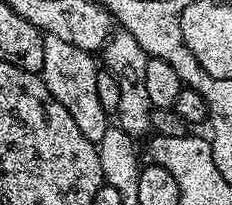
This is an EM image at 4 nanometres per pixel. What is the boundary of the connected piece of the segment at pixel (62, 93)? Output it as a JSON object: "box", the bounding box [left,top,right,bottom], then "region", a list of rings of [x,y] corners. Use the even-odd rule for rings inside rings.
{"box":[42,37,110,144],"region":[[[49,37],[44,39],[42,77],[46,88],[50,88],[54,100],[58,100],[58,104],[62,104],[62,108],[66,108],[70,116],[74,116],[74,124],[78,124],[82,136],[99,144],[110,127],[110,115],[104,111],[98,101],[98,65],[96,66],[92,58],[95,57],[89,51],[74,48],[74,44],[66,44],[66,40]]]}

